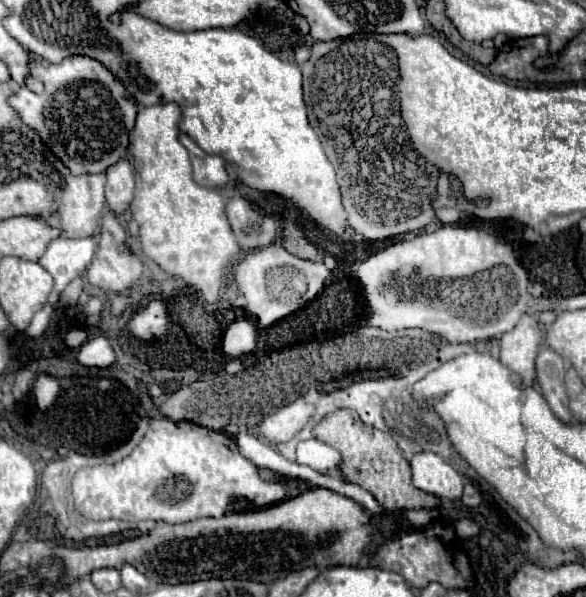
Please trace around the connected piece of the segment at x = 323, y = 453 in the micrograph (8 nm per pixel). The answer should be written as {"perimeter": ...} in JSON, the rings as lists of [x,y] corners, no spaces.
{"perimeter":[[[308,439],[308,441],[298,443],[296,461],[300,465],[308,465],[308,467],[316,469],[318,473],[324,473],[330,469],[338,469],[340,453],[318,439]]]}

